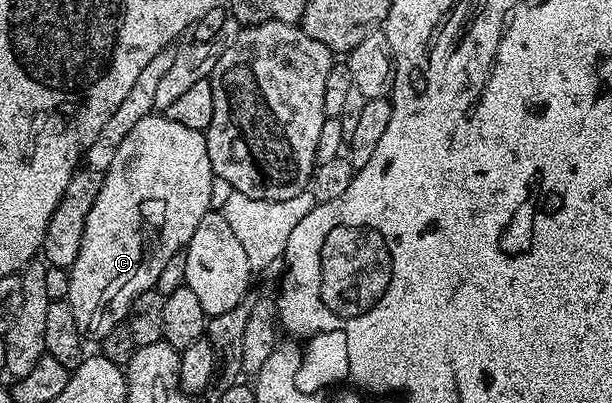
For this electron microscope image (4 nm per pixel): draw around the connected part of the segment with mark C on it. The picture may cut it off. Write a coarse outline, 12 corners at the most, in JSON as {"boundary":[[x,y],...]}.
{"boundary":[[136,121],[68,268],[102,340],[211,211],[203,132]]}

